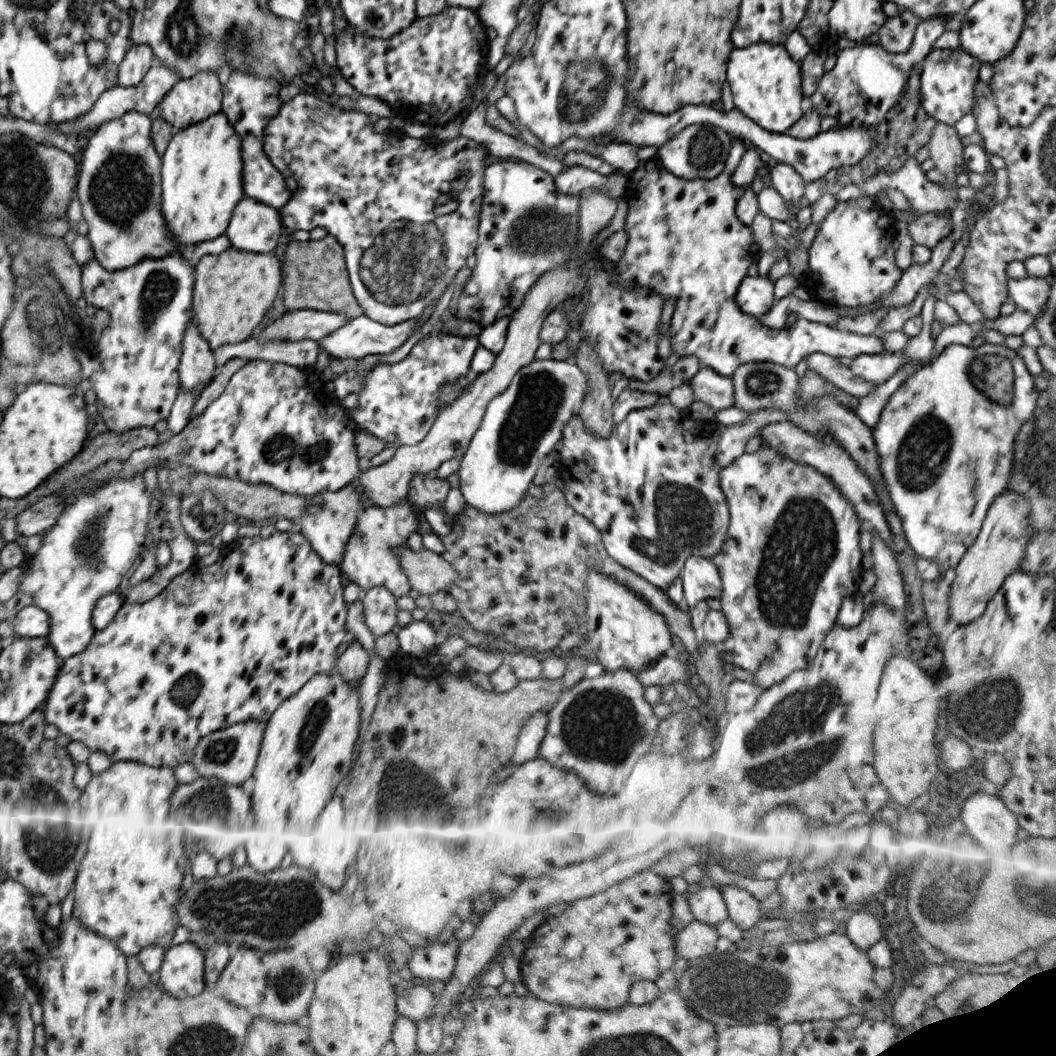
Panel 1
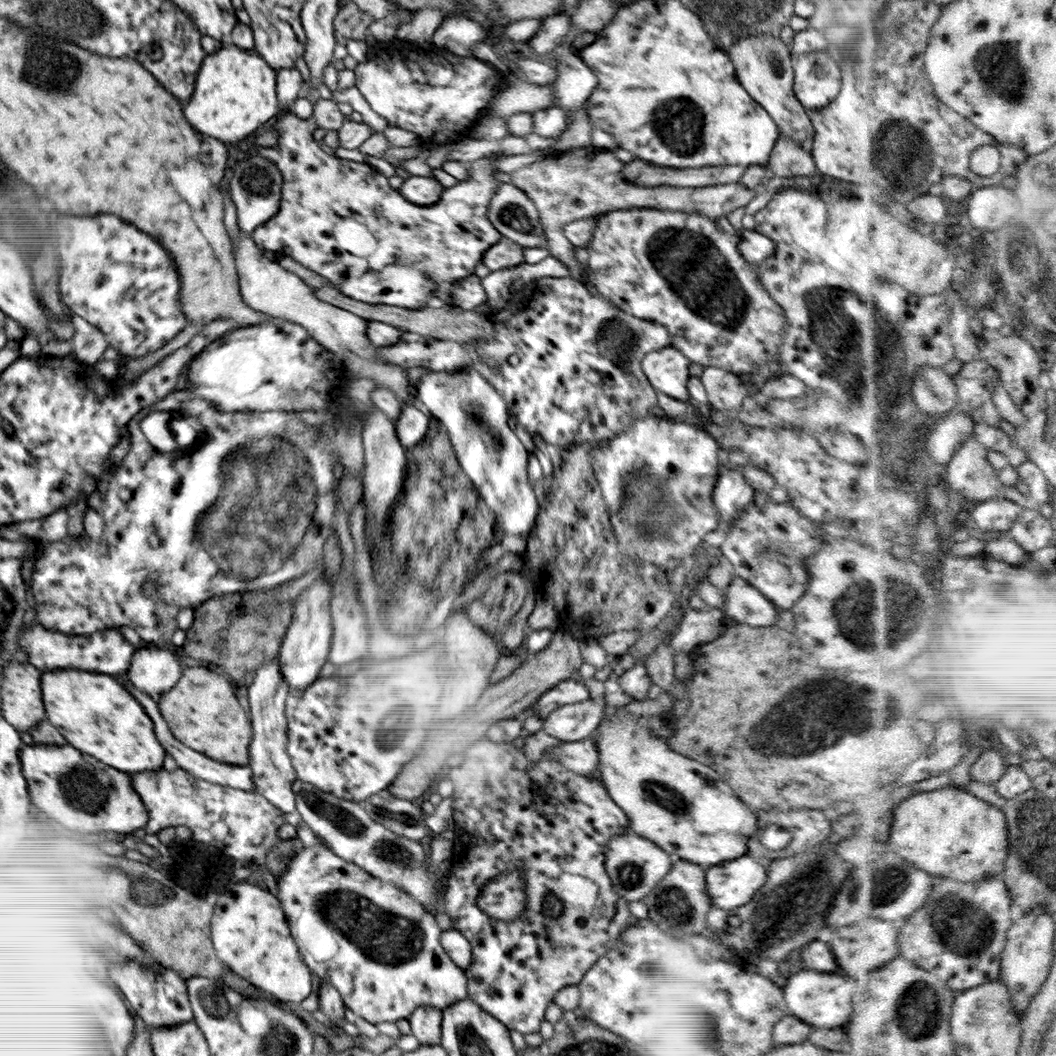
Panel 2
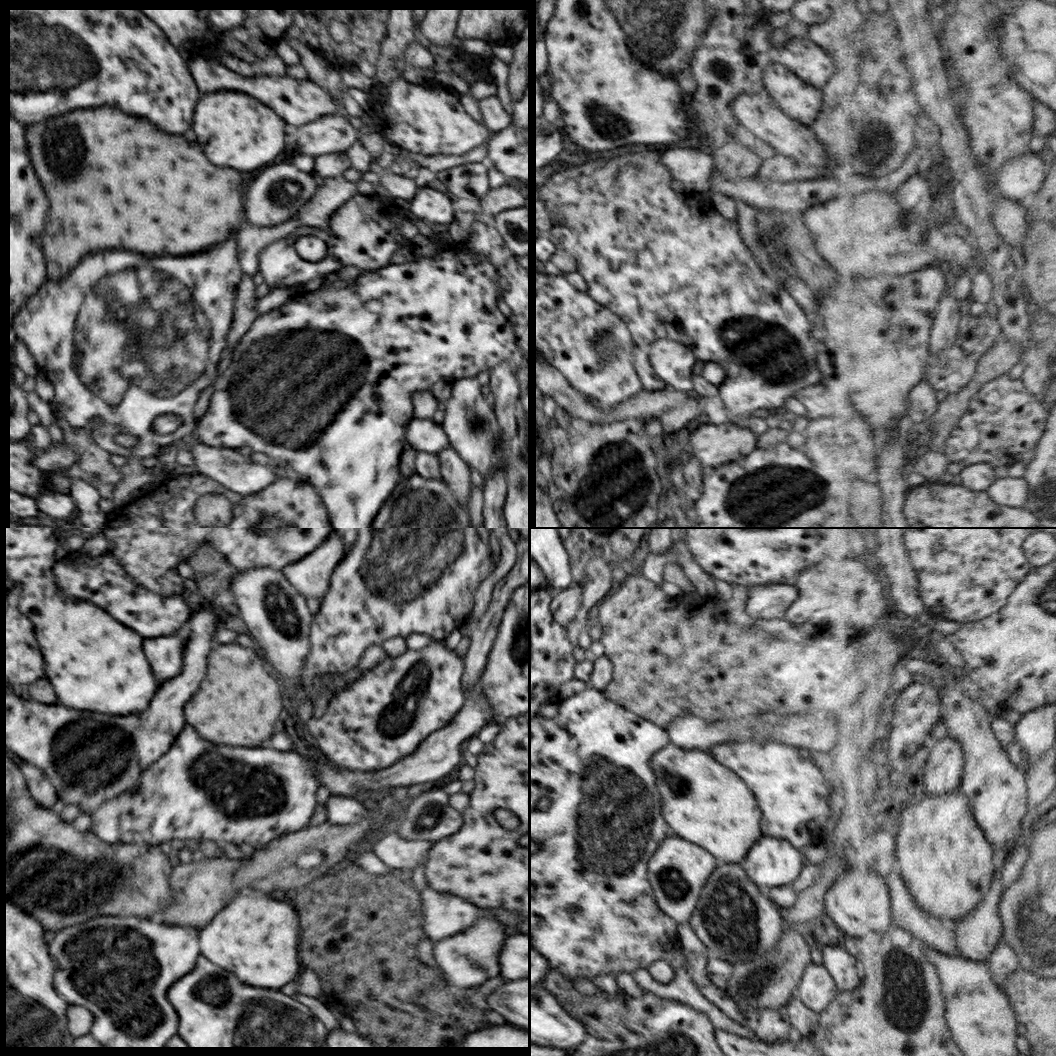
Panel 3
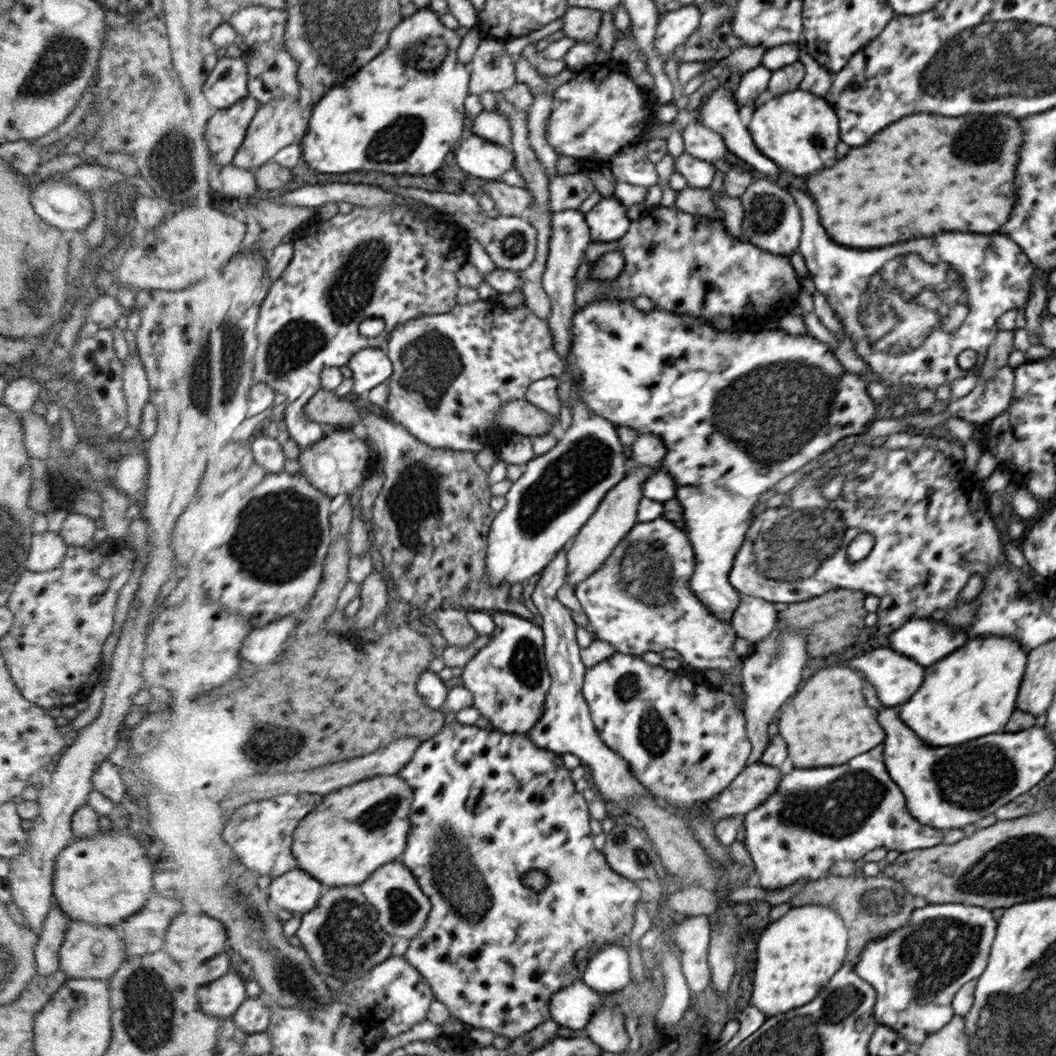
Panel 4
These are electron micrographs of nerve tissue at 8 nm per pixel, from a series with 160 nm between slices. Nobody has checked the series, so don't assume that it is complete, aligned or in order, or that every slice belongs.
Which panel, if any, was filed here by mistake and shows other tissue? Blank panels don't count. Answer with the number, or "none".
none

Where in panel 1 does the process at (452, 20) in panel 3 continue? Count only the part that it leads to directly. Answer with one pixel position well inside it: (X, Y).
(929, 230)

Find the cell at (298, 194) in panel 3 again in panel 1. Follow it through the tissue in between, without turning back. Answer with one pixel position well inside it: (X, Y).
(704, 152)

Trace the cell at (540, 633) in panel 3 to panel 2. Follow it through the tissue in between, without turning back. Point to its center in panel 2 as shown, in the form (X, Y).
(567, 692)

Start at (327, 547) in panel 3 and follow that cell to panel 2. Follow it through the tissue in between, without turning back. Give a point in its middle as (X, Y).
(274, 776)

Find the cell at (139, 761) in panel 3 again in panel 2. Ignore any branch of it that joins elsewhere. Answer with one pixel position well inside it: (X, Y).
(86, 797)

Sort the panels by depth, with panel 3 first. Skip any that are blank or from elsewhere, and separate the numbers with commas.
3, 4, 1, 2

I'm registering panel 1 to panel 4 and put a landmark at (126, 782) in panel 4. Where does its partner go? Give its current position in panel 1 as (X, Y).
(416, 952)

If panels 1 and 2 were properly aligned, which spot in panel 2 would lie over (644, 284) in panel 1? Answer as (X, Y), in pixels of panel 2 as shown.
(380, 265)

